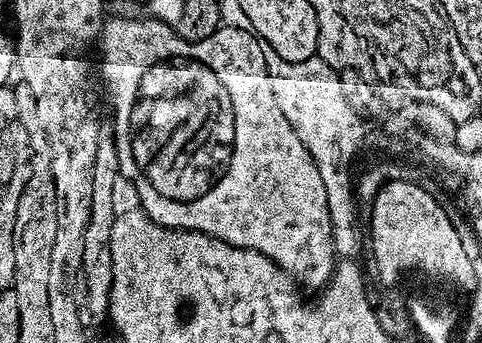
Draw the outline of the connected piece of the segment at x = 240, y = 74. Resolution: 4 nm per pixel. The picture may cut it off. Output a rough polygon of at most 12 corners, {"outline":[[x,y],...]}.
{"outline":[[245,27],[189,45],[234,96],[238,152],[206,192],[132,172],[154,223],[256,250],[321,290],[323,179]]}

